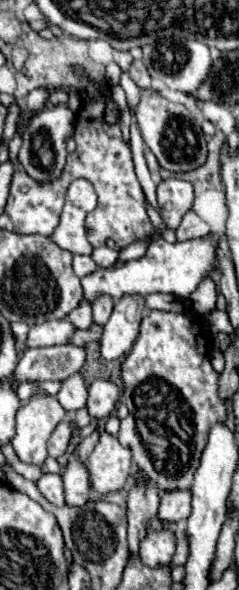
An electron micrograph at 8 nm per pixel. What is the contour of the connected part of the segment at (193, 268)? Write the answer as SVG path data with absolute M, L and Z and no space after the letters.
M210 234L200 240L186 240L186 242L176 242L168 244L164 238L154 238L154 242L148 246L146 254L134 262L126 262L122 266L112 266L112 268L98 268L92 274L82 278L83 299L86 302L94 302L96 298L108 294L114 300L120 300L126 294L152 294L152 292L162 292L162 294L174 294L180 298L188 298L198 282L210 274L216 268L216 246L218 246L220 236Z

